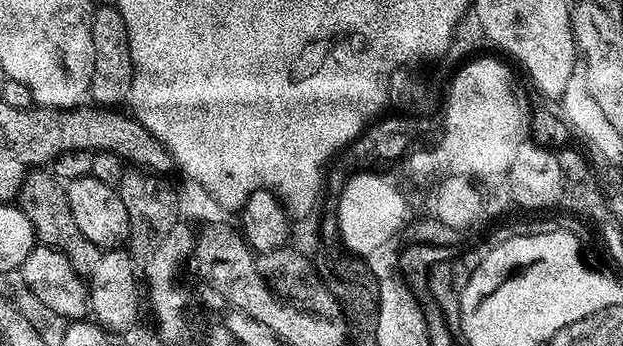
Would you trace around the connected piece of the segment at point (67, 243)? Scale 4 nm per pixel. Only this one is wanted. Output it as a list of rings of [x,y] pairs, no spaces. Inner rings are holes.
[[[36,169],[27,172],[23,184],[19,186],[17,206],[25,213],[25,217],[29,217],[36,240],[40,244],[63,253],[69,259],[76,275],[90,277],[94,273],[103,251],[97,245],[93,245],[93,241],[89,241],[89,237],[85,237],[81,229],[77,229],[77,221],[73,221],[73,213],[69,213],[67,188],[50,170]]]

